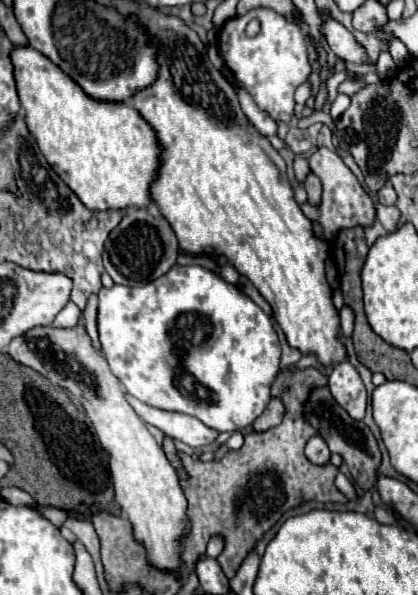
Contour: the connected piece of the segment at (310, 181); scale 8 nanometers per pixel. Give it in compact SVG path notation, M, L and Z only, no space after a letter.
M313 175L307 177L307 181L305 181L305 189L307 189L307 193L309 193L309 203L311 205L319 205L319 201L321 201L321 181Z

